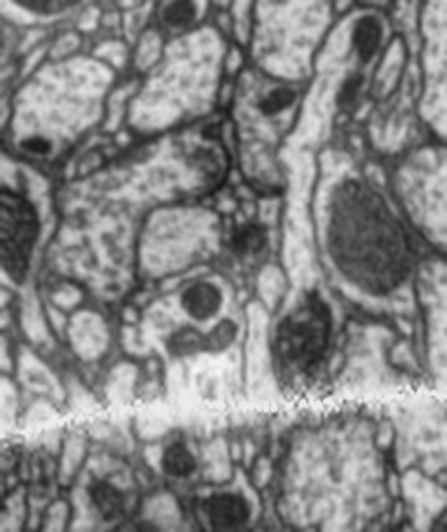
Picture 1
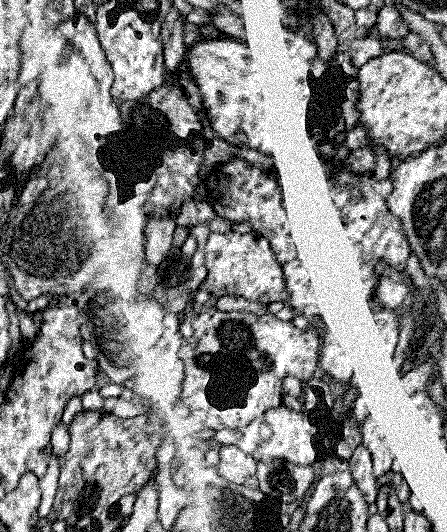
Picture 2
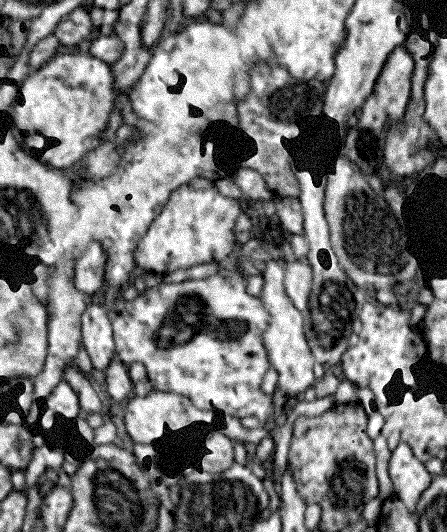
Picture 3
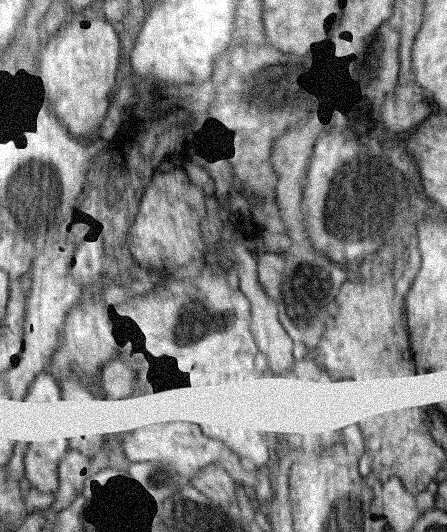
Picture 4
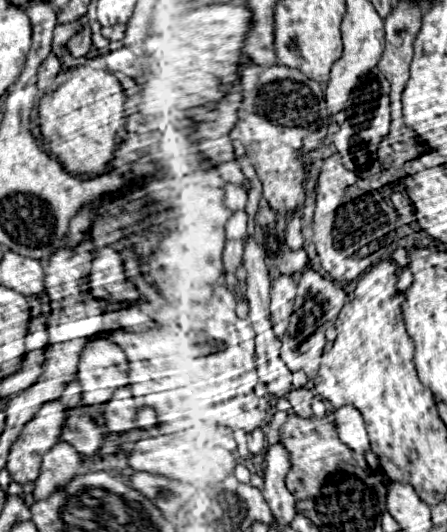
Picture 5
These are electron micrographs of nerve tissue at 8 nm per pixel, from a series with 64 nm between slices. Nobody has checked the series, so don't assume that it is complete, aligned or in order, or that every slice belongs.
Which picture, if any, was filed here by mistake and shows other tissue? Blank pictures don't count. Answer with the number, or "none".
none

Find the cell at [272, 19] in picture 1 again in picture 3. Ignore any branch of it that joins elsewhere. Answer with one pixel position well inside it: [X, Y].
[309, 25]

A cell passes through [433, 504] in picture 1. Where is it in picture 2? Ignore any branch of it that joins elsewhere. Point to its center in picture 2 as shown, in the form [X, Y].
[17, 511]

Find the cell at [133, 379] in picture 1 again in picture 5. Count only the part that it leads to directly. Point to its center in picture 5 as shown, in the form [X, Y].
[120, 411]

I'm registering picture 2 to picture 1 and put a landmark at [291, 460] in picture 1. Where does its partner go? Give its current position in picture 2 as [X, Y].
[148, 433]

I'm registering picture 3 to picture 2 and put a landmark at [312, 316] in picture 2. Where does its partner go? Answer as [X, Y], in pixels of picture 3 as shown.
[117, 291]

